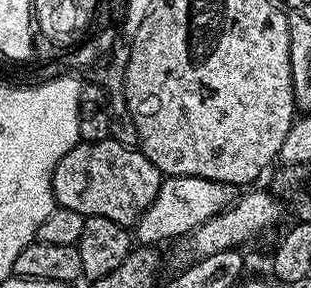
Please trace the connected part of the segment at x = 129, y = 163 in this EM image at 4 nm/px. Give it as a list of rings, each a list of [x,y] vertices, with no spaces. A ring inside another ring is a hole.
[[[111,140],[80,142],[58,160],[51,173],[52,197],[57,207],[65,206],[85,216],[109,218],[121,224],[133,221],[138,212],[136,201],[147,199],[162,181],[156,165],[139,149]]]

